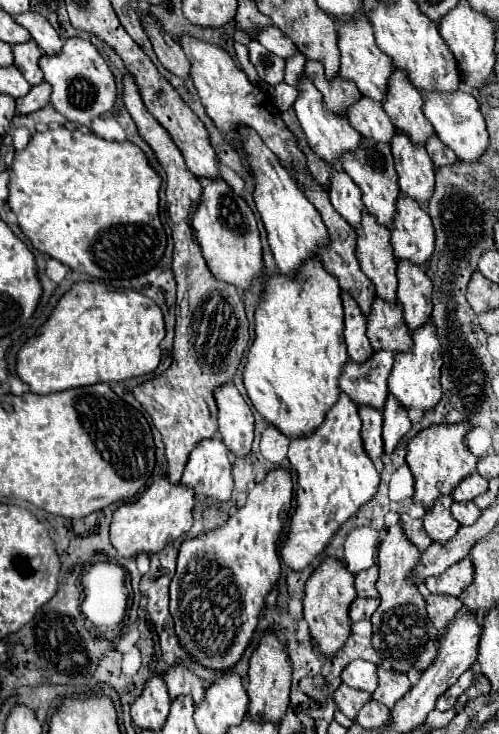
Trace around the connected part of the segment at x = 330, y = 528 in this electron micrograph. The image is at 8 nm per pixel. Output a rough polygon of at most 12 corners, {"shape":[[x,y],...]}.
{"shape":[[346,394],[290,440],[298,472],[282,560],[294,572],[378,492]]}

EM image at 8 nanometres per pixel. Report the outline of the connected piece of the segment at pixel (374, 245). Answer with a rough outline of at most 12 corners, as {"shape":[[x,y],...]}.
{"shape":[[362,216],[356,256],[376,296],[396,302],[390,230]]}

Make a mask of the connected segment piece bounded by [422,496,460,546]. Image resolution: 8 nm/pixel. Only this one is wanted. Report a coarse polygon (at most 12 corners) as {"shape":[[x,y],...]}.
{"shape":[[450,496],[438,498],[422,518],[434,542],[456,536],[460,524],[450,514]]}

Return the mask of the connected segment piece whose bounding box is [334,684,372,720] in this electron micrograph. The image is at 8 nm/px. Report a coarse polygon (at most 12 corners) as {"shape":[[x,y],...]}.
{"shape":[[342,684],[334,692],[336,706],[356,718],[364,702],[370,702],[368,692],[360,692]]}

